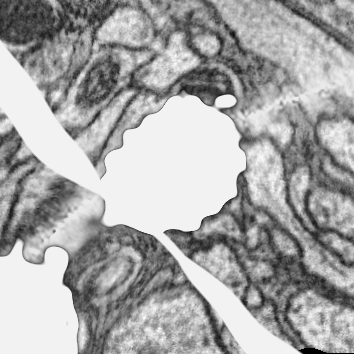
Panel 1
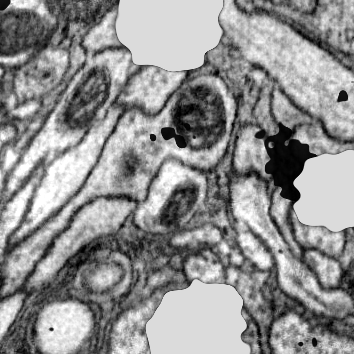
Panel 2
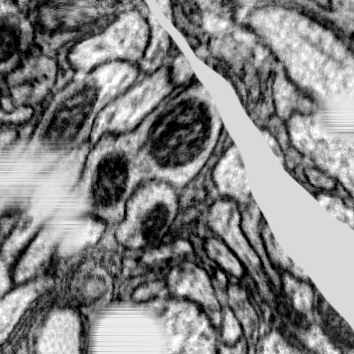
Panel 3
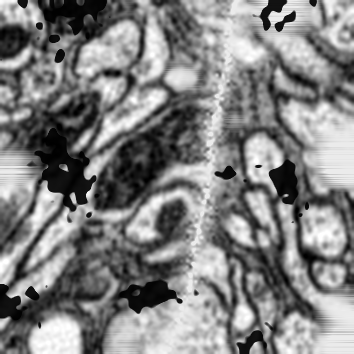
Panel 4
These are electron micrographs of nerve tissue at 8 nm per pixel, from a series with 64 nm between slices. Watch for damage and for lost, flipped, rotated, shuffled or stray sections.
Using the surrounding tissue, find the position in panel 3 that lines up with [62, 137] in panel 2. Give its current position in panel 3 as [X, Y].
[57, 142]

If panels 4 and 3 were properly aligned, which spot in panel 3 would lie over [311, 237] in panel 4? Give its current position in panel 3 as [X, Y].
[279, 258]

